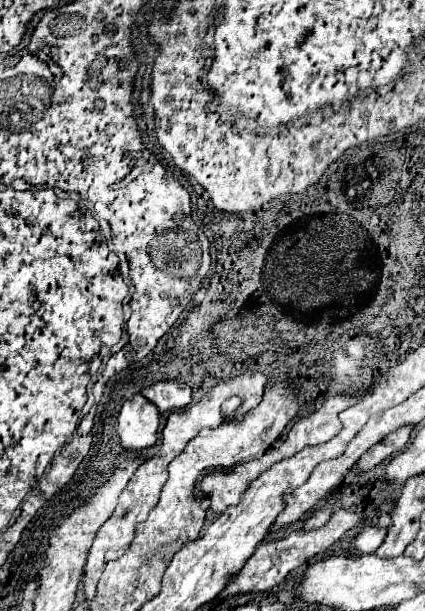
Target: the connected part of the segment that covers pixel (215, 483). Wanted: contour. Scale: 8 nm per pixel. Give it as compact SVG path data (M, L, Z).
M270 451L270 453L264 453L260 459L254 459L254 461L246 463L246 465L236 465L234 471L228 469L224 473L208 475L202 481L200 489L212 501L210 509L216 511L216 513L222 513L230 505L238 505L238 501L242 499L242 493L246 491L246 485L254 477L258 477L264 469L274 465L278 459L282 459L282 457L278 457L274 451Z

